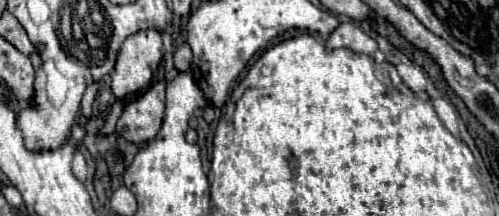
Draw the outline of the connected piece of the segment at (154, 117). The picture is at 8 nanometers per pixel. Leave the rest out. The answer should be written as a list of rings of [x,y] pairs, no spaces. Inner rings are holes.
[[[166,82],[154,84],[148,92],[144,92],[138,100],[130,102],[122,116],[118,118],[116,132],[126,142],[144,144],[154,140],[162,120],[164,120],[164,104],[166,104]]]

